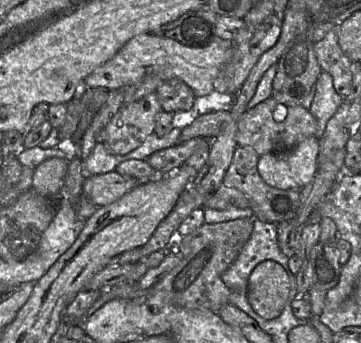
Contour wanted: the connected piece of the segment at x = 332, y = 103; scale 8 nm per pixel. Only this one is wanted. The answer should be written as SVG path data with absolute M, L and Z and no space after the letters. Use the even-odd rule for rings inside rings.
M322 72L315 83L315 94L309 111L317 120L315 137L321 138L330 118L336 113L344 101L334 88L333 78L327 72Z

